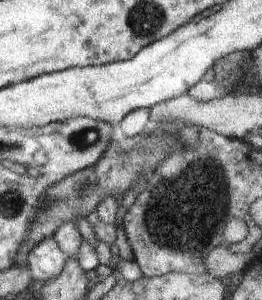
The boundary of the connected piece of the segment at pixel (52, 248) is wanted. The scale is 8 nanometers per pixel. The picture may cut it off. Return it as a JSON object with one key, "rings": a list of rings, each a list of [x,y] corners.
{"rings":[[[53,236],[44,238],[27,255],[27,264],[32,272],[32,281],[46,282],[56,278],[64,270],[68,258],[62,254]]]}

